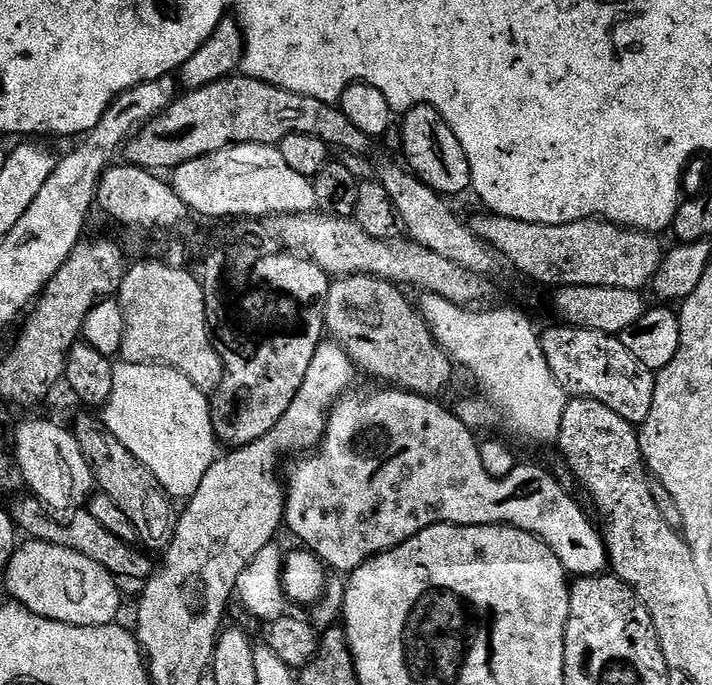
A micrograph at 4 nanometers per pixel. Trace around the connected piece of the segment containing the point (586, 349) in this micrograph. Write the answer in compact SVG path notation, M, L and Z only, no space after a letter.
M559 326L539 333L540 348L550 374L572 398L597 400L633 426L644 423L650 412L656 378L622 346L620 339L589 328Z

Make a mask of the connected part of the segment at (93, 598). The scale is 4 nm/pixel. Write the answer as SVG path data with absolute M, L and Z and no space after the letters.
M33 540L24 543L17 547L3 573L6 590L15 603L48 621L66 625L100 626L119 619L122 606L119 581L104 566L69 547Z

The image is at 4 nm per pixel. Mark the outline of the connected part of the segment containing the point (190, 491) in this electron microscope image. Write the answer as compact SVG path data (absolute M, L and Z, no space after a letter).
M117 363L114 390L110 390L110 398L103 406L102 423L158 478L168 495L180 502L187 501L202 486L206 470L218 458L209 397L186 374L165 364Z

